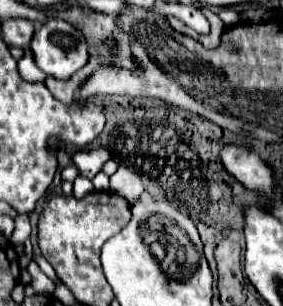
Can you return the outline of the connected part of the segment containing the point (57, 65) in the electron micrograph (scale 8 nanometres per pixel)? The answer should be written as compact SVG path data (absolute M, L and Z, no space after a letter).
M50 18L36 30L30 48L36 66L60 80L68 80L90 58L84 36L72 24L58 18Z

